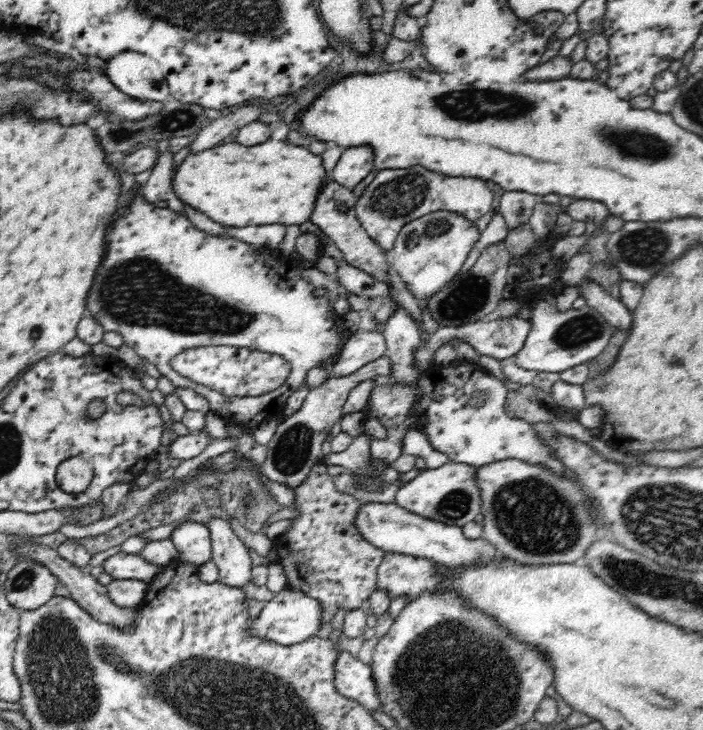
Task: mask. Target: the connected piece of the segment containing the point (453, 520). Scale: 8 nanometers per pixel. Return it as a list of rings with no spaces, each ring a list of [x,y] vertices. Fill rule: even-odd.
[[[451,462],[438,468],[424,469],[397,488],[394,503],[432,522],[441,522],[444,526],[463,527],[467,522],[473,521],[479,513],[480,497],[478,489],[473,484],[474,469],[474,466]]]

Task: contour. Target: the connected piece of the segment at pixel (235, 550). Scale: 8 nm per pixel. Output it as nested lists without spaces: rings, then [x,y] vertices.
[[[210,516],[205,527],[210,535],[211,561],[219,569],[218,581],[241,588],[251,577],[248,547],[236,537],[226,519]]]

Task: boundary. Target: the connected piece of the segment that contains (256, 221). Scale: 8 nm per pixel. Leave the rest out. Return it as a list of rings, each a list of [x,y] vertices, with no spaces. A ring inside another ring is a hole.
[[[286,128],[284,130],[278,130],[274,132],[272,136],[270,135],[266,142],[260,143],[256,146],[246,146],[240,144],[238,141],[232,141],[229,143],[218,143],[217,145],[211,146],[210,148],[205,148],[199,151],[190,151],[188,155],[178,164],[172,171],[172,180],[170,180],[170,189],[174,193],[174,197],[180,200],[182,204],[188,208],[194,208],[198,212],[202,212],[204,216],[208,216],[210,220],[217,222],[222,227],[225,228],[243,228],[244,226],[262,226],[262,224],[270,224],[270,222],[280,222],[285,226],[292,226],[292,224],[303,224],[304,222],[310,220],[310,212],[314,210],[314,201],[316,201],[316,194],[322,186],[324,180],[330,180],[331,176],[322,168],[321,158],[315,154],[310,154],[308,149],[300,148],[300,146],[290,146],[285,143],[284,136],[286,136]]]

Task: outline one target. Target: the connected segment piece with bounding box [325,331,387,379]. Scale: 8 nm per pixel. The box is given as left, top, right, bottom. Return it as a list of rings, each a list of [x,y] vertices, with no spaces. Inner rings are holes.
[[[356,332],[347,338],[337,359],[325,368],[328,379],[349,376],[361,366],[386,355],[387,344],[380,332]]]

